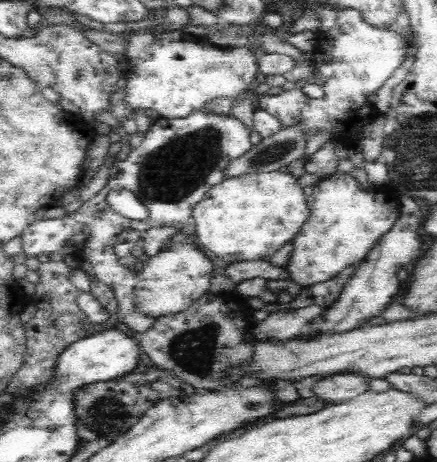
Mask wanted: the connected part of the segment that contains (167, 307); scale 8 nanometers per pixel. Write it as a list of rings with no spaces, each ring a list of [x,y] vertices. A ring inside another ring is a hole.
[[[198,244],[172,245],[150,258],[140,270],[136,283],[136,305],[142,313],[154,317],[180,312],[208,291],[214,272],[214,262]]]

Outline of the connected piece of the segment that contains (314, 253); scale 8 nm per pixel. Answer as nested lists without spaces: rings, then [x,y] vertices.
[[[336,171],[329,177],[320,178],[320,182],[307,192],[308,220],[304,222],[299,234],[293,240],[292,252],[288,254],[288,264],[284,266],[289,274],[292,274],[291,281],[298,287],[308,288],[310,285],[331,280],[344,268],[362,262],[378,238],[390,232],[390,228],[398,221],[401,216],[401,198],[400,190],[389,183],[375,186],[368,182],[366,187],[348,172]]]

